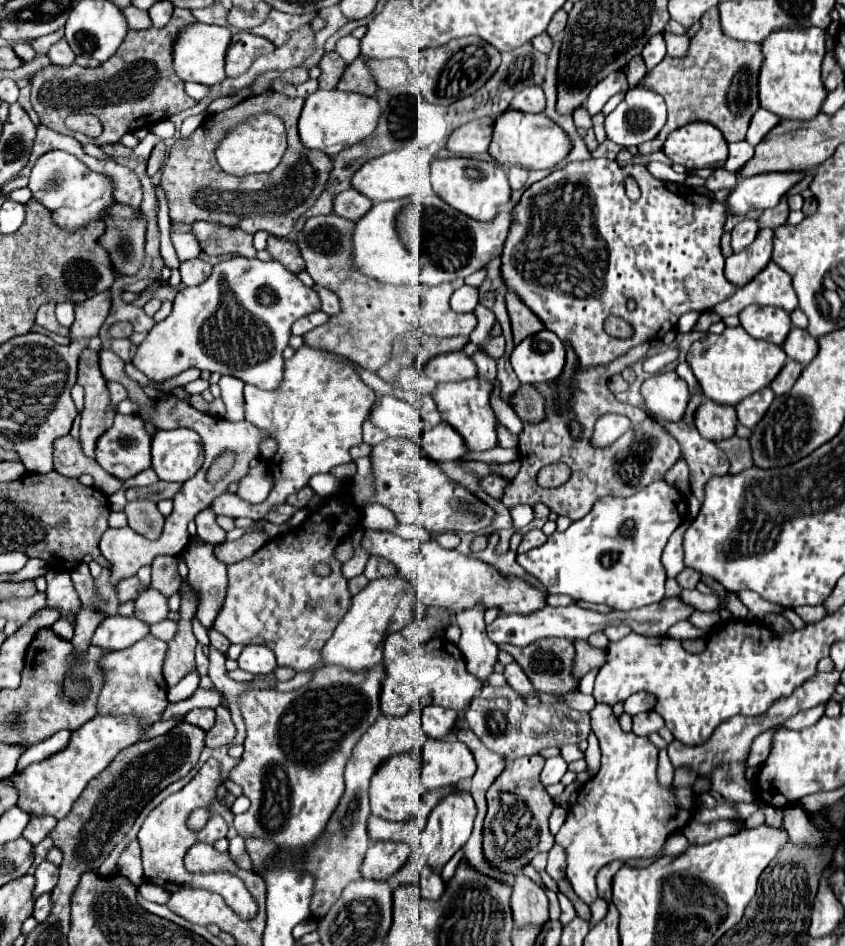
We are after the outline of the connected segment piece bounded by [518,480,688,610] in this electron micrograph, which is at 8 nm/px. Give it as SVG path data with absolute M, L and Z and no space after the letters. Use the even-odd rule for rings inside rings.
M664 480L652 482L630 498L604 496L602 500L596 500L588 516L574 522L566 532L554 532L548 536L544 546L534 548L526 554L518 554L518 564L522 564L526 572L536 576L544 584L548 594L566 594L576 602L584 600L592 604L608 604L614 610L634 610L656 604L664 600L666 582L666 570L660 562L660 556L668 538L680 526L686 512L686 496Z

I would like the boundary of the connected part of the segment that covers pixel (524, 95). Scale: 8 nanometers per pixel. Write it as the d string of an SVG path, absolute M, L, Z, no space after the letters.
M530 86L530 88L524 88L520 90L512 102L510 102L510 108L512 110L522 110L522 112L542 112L544 108L544 92L540 86Z

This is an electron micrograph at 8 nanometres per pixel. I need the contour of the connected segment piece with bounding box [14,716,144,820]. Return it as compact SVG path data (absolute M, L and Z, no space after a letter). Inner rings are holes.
M94 716L94 720L72 732L72 740L62 752L38 764L30 764L20 776L14 776L14 784L18 784L20 794L18 806L32 816L48 814L58 820L64 818L88 782L98 776L120 750L138 742L142 732L144 728L132 716Z

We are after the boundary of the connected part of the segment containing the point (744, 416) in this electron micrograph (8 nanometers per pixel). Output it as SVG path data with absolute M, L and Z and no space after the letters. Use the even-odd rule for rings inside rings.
M762 388L752 396L746 396L736 406L738 422L746 428L754 428L754 424L758 424L758 420L766 414L766 408L772 404L772 400L774 400L774 392L770 388Z

